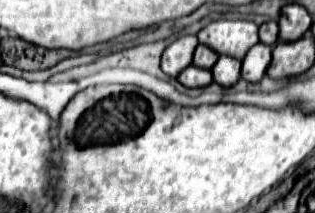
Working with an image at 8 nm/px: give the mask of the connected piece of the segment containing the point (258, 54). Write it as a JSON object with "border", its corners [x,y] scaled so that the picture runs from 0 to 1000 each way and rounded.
{"border":[[[835,197],[810,207],[771,272],[765,366],[778,366],[784,385],[822,385],[835,366],[835,347],[848,338],[854,291],[860,291],[860,216],[848,216]]]}

